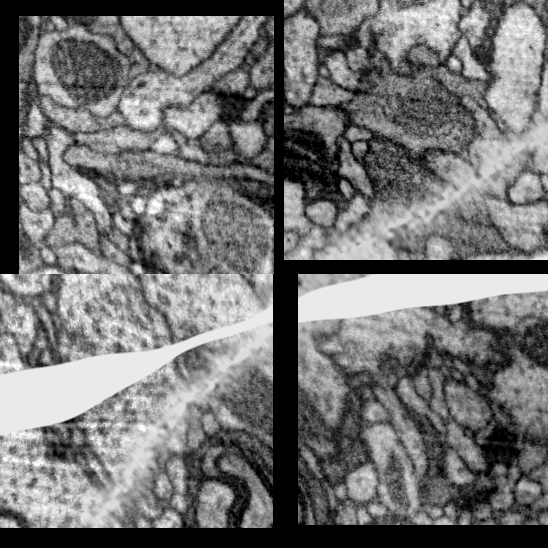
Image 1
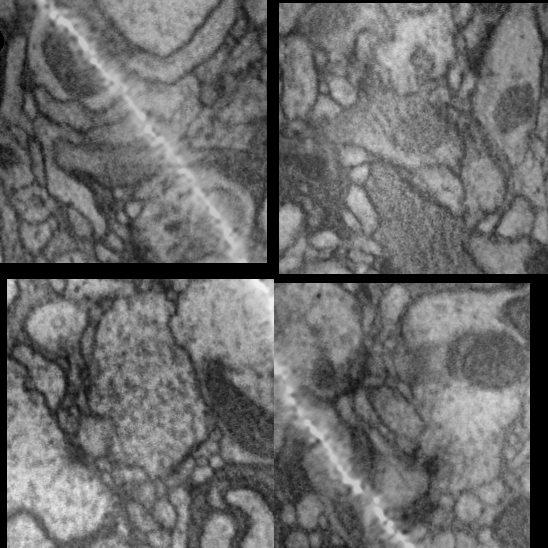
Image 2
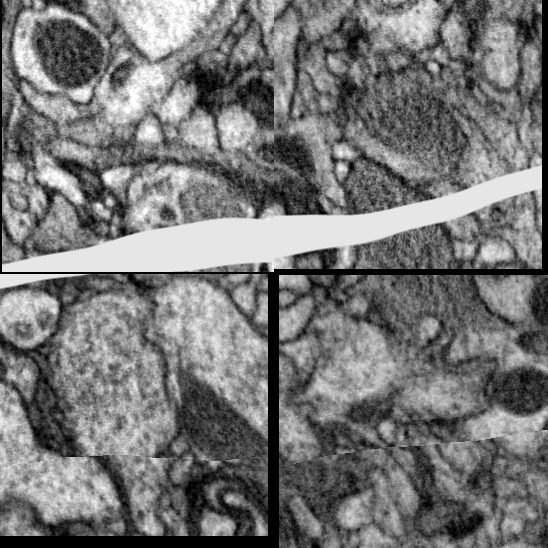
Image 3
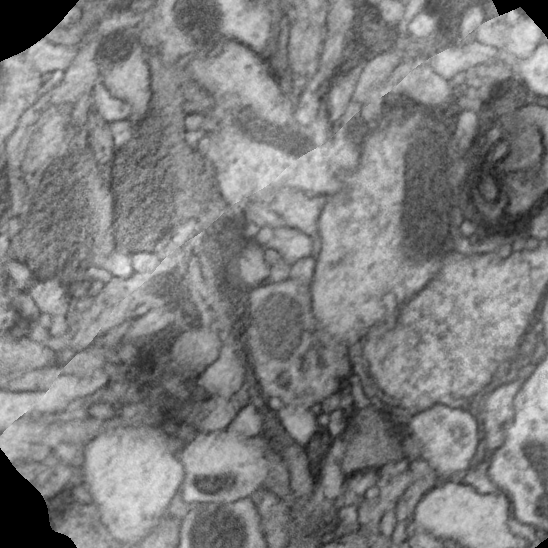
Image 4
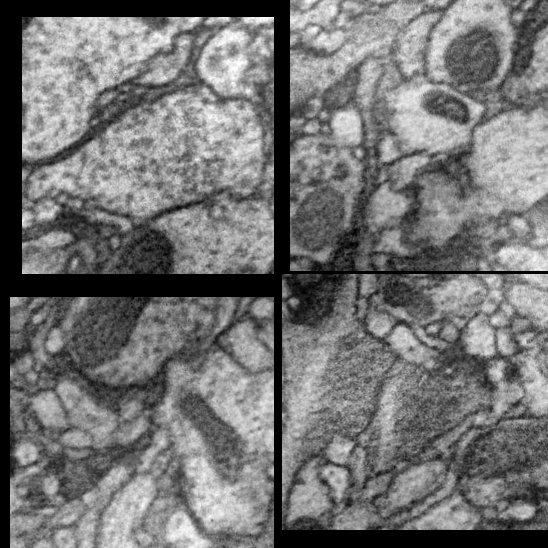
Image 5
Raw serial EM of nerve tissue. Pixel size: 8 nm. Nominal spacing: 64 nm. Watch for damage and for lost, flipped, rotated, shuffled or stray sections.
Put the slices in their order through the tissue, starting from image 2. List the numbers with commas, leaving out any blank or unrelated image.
2, 1, 3, 4, 5

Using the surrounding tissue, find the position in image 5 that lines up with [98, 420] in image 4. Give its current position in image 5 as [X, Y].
[525, 217]

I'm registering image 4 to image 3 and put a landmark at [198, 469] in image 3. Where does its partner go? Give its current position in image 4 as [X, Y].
[484, 236]

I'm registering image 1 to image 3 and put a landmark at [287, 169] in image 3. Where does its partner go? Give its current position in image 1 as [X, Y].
[305, 153]

